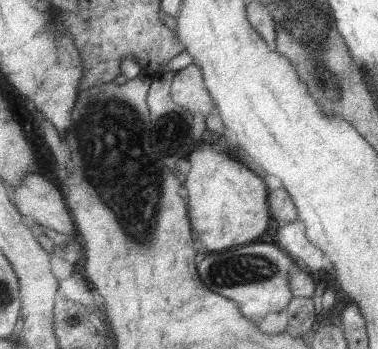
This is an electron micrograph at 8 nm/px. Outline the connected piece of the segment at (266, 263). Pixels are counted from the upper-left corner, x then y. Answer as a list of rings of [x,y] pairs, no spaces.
[[[270,243],[236,245],[222,251],[210,251],[196,263],[200,281],[210,291],[234,301],[238,305],[238,313],[246,319],[260,319],[286,309],[286,305],[292,301],[292,293],[288,287],[292,269],[296,269],[294,259],[278,245]]]

